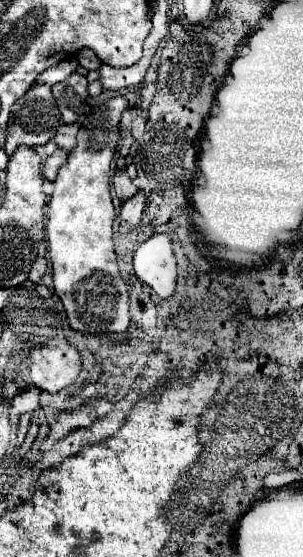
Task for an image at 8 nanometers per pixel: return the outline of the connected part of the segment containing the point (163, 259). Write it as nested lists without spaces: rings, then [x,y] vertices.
[[[153,234],[143,242],[133,258],[135,274],[141,282],[151,286],[161,298],[175,294],[177,286],[177,264],[167,234]]]

